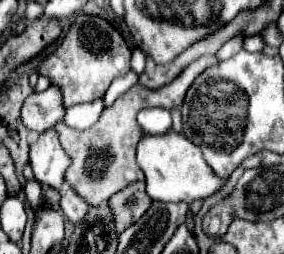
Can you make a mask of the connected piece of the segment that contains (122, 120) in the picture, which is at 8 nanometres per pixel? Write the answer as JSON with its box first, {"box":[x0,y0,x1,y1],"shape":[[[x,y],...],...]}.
{"box":[54,54,218,206],"shape":[[[214,54],[198,58],[196,62],[186,66],[184,72],[176,80],[162,86],[162,90],[160,88],[158,90],[148,90],[142,84],[134,84],[126,94],[122,94],[114,102],[112,108],[106,108],[102,112],[100,120],[88,130],[74,130],[74,128],[68,128],[66,124],[58,122],[54,128],[60,136],[60,144],[62,144],[64,152],[70,154],[70,158],[72,158],[72,164],[66,172],[66,182],[70,182],[74,186],[74,190],[78,190],[78,194],[82,194],[86,198],[86,202],[90,202],[94,206],[96,204],[100,206],[100,202],[108,200],[112,194],[126,188],[128,184],[144,180],[144,172],[136,164],[136,146],[146,132],[138,124],[136,114],[144,108],[166,108],[166,110],[180,108],[190,84],[206,68],[210,68],[214,64],[218,64],[218,58]]]}

